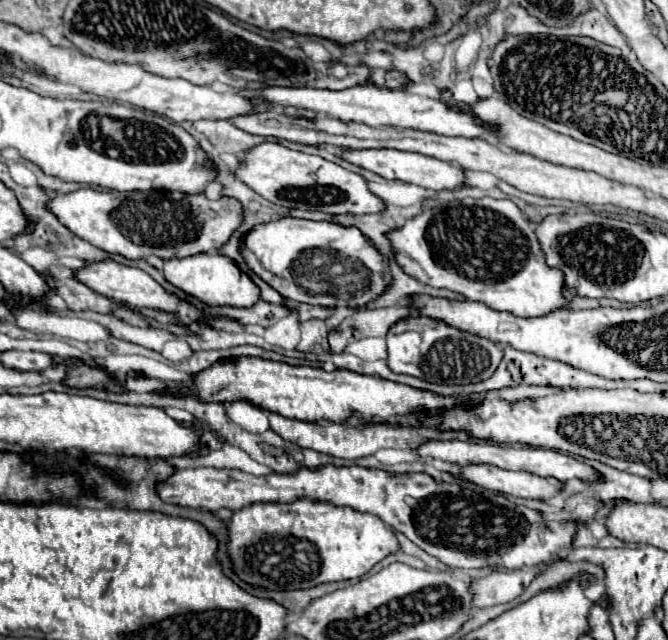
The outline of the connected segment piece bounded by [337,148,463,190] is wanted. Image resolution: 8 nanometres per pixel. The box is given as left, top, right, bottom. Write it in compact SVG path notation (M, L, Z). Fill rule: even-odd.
M341 148L341 152L337 154L339 158L361 166L365 170L371 170L387 180L401 180L401 182L409 182L427 190L443 190L443 188L459 188L463 184L463 170L457 166L451 166L443 160L431 158L431 156L423 156L423 154L415 154L415 152L401 152L401 150L391 150L391 148L371 148L371 150L349 150L349 148Z

